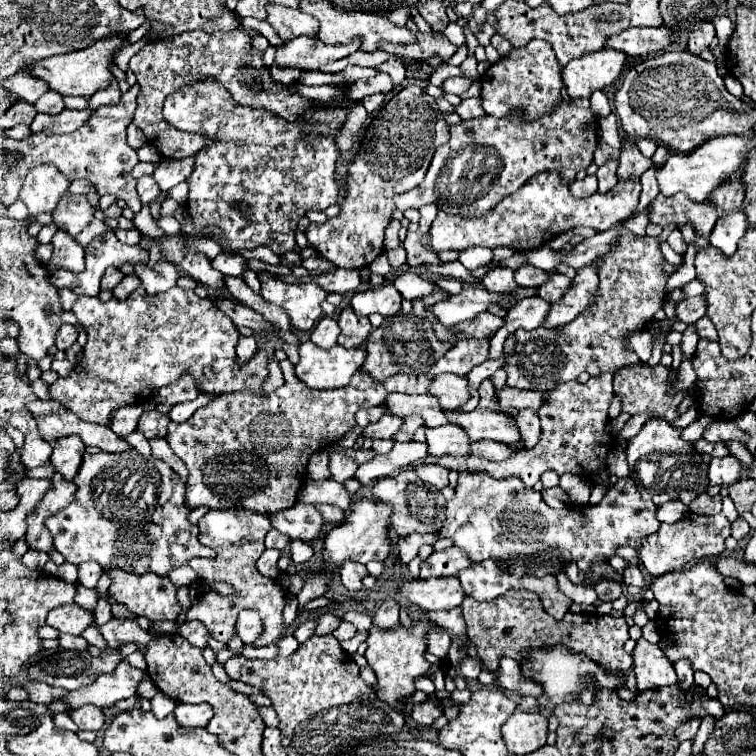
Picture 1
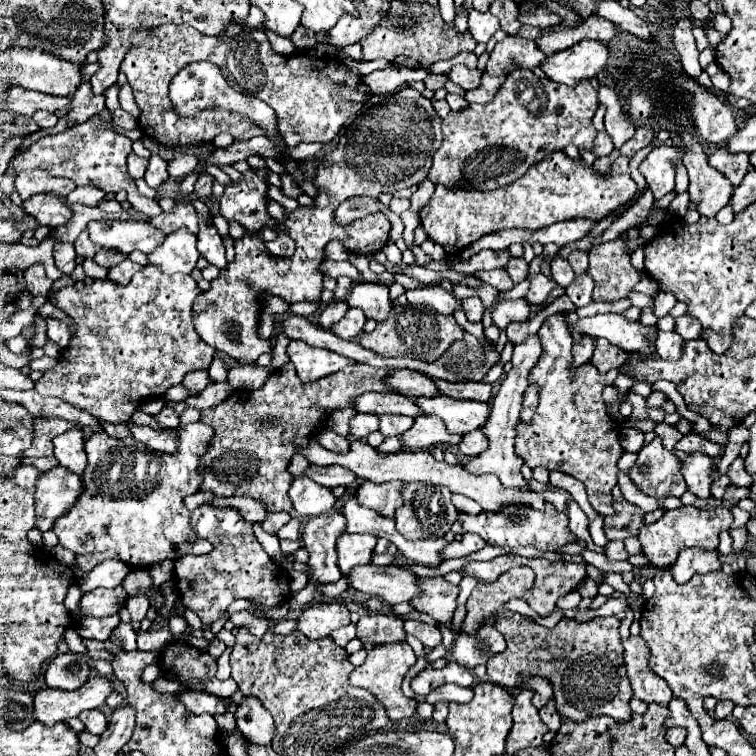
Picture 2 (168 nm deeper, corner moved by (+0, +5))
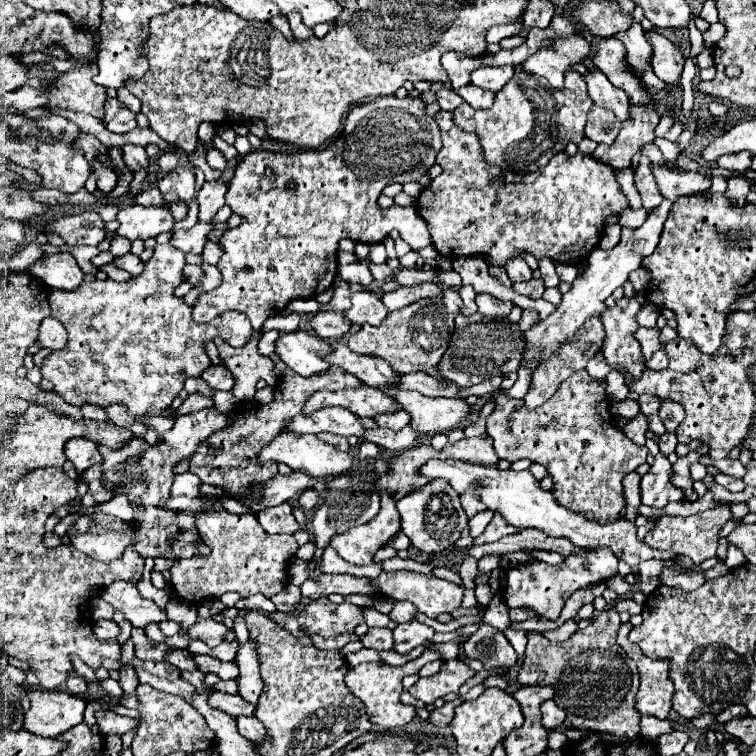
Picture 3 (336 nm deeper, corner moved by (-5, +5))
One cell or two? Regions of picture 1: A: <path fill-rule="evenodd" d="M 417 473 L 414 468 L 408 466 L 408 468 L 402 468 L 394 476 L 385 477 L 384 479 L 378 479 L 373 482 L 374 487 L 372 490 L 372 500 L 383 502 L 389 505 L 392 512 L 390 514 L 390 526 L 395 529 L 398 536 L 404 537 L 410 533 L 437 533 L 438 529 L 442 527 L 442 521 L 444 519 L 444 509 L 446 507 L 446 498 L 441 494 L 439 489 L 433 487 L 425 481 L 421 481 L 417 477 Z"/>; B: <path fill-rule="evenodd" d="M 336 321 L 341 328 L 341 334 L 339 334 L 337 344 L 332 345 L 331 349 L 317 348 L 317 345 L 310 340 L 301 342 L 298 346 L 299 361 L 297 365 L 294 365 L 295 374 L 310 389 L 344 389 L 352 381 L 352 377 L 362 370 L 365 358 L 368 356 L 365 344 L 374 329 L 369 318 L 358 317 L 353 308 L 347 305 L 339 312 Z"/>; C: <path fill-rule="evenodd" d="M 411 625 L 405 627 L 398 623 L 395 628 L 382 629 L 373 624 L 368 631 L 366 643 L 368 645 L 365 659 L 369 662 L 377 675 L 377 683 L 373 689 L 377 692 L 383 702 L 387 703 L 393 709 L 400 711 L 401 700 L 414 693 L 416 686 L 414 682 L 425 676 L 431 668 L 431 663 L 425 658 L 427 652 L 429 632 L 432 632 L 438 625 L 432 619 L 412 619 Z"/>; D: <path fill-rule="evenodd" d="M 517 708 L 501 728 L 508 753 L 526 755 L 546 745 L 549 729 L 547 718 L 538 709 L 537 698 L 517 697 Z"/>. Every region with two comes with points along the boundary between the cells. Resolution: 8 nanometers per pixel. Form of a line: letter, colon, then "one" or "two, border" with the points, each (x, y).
A: one
B: two, border (337, 344), (347, 347), (364, 347)
C: one
D: one

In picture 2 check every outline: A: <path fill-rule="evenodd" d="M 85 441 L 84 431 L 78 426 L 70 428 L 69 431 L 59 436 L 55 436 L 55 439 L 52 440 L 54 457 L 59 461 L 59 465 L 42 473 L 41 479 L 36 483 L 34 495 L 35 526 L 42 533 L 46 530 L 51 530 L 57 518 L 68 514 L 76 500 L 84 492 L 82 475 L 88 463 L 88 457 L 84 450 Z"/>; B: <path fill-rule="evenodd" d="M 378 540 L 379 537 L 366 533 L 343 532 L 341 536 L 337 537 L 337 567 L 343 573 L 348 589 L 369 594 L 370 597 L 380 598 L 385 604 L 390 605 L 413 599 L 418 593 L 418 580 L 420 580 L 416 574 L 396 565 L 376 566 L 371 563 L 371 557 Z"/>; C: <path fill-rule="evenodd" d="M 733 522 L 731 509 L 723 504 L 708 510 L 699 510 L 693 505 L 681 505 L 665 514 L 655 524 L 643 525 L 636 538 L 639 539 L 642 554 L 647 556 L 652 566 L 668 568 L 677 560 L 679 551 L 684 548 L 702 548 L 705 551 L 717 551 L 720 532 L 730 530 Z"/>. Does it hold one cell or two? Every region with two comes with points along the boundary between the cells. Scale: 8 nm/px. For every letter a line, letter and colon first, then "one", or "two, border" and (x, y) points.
A: two, border (59, 465), (70, 470), (81, 476)
B: two, border (370, 563), (353, 566), (343, 574)
C: one

